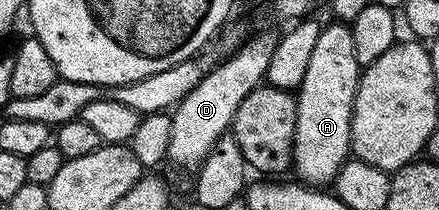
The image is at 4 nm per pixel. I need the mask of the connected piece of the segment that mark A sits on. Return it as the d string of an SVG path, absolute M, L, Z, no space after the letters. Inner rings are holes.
M344 23L325 24L310 54L306 79L295 94L296 126L291 168L301 182L324 187L335 182L338 171L352 153L352 108L360 86L362 67L354 55L352 30Z

